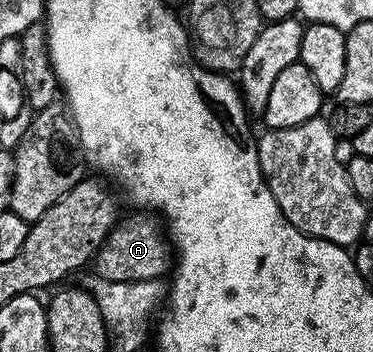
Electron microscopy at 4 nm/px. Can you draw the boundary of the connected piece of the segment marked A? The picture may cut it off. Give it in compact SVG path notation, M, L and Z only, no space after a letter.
M135 211L132 217L120 216L93 258L93 273L101 279L117 283L166 278L173 265L173 246L165 236L158 216L147 211Z

